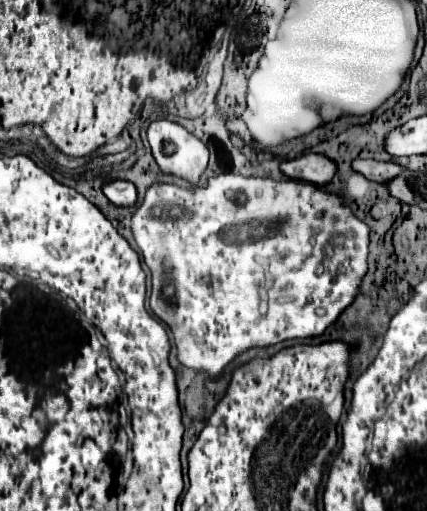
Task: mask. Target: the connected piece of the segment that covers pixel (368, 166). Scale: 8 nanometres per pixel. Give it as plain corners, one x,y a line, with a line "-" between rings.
356,159
352,167
362,173
366,179
388,183
394,179
398,173
402,173
402,167
392,163
392,161
376,161
376,159

